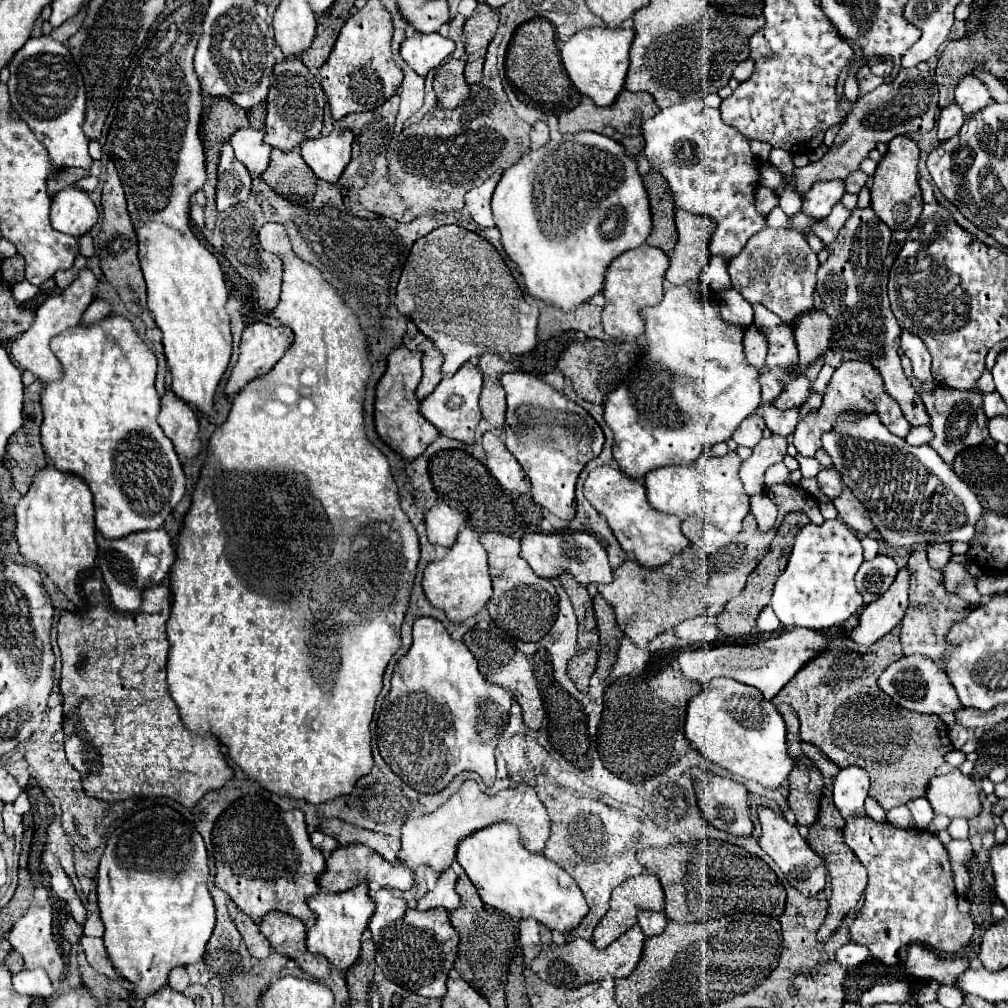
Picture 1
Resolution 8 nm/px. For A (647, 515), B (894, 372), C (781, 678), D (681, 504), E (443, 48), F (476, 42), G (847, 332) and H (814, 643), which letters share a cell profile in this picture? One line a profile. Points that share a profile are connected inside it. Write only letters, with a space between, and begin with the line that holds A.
A
B G
C H
D
E
F

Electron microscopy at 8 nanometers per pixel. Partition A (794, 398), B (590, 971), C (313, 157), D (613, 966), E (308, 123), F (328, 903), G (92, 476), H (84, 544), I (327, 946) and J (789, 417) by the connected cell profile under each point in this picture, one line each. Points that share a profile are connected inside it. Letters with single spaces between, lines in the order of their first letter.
A
B D
C
E
F I
G
H
J

